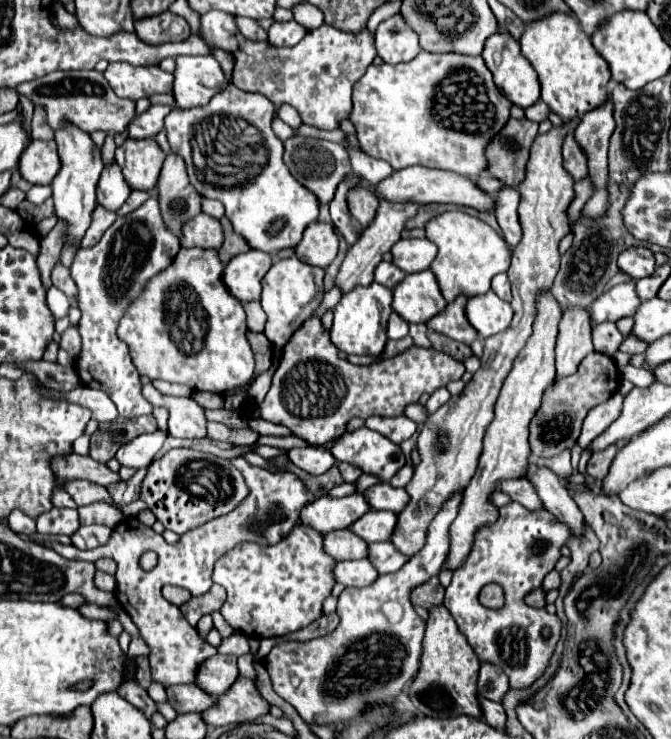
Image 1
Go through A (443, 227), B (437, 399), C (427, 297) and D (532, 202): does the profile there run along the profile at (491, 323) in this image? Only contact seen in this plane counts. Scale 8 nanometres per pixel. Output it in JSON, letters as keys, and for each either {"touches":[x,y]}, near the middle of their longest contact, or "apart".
{"A":{"touches":[479,294]},"B":"apart","C":"apart","D":{"touches":[509,324]}}

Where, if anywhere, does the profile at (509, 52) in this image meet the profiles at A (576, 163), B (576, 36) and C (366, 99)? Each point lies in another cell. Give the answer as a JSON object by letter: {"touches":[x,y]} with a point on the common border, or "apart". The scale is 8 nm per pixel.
{"A":"apart","B":{"touches":[532,66]},"C":{"touches":[494,81]}}

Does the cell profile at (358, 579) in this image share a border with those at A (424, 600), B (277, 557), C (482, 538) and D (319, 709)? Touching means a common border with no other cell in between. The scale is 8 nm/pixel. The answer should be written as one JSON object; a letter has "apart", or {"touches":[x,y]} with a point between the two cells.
{"A":"apart","B":{"touches":[334,572]},"C":"apart","D":{"touches":[364,585]}}

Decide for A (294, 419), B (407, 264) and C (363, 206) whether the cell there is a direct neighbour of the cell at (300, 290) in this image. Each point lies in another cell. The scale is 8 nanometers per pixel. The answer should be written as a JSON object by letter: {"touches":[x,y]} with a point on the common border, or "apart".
{"A":{"touches":[295,330]},"B":"apart","C":"apart"}

